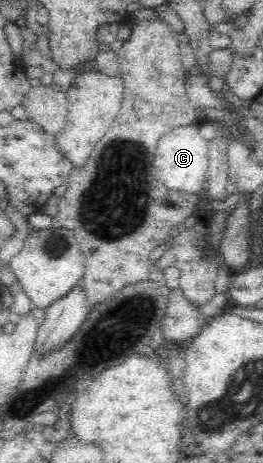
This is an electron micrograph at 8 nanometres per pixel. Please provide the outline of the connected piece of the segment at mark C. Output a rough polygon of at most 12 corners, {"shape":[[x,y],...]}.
{"shape":[[195,127],[159,139],[155,179],[203,197],[209,143]]}

